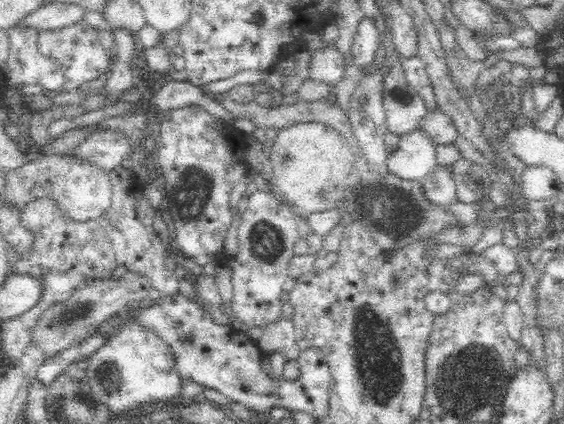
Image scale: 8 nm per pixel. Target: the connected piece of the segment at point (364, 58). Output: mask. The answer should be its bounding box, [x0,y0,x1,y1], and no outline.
[351,17,379,71]

